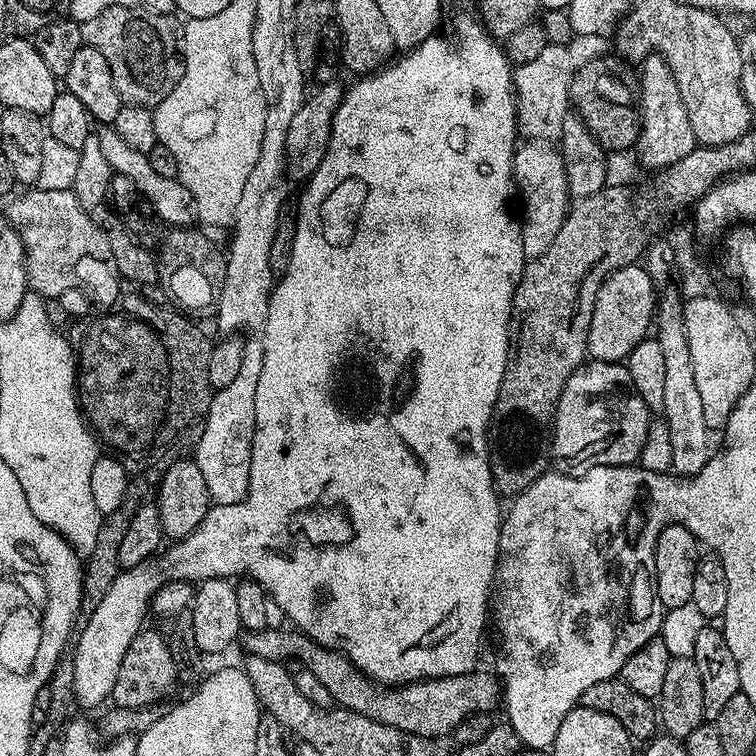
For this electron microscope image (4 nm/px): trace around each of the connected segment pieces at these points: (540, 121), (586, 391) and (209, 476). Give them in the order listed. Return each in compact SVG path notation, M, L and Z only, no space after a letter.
M548 43L531 62L515 65L512 87L516 94L516 126L519 135L536 142L556 142L562 134L562 118L570 110L570 82L578 67L567 44Z
M585 363L574 374L570 374L556 403L556 414L551 419L551 463L564 474L579 474L594 466L636 464L639 456L644 452L644 443L648 440L648 418L650 418L649 408L639 396L627 367L623 363Z
M246 354L242 358L242 366L230 386L217 388L211 393L208 411L203 417L204 429L200 432L200 441L196 444L194 459L198 470L202 470L202 479L206 481L208 499L213 505L237 504L243 500L250 486L250 454L254 442L254 390L258 390L258 374L262 374L262 358L259 354Z

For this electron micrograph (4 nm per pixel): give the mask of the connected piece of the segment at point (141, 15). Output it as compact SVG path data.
M114 6L110 10L102 10L102 14L80 24L85 45L98 50L98 54L102 54L106 62L110 62L110 74L114 74L114 86L118 86L118 94L125 104L158 105L162 102L162 98L166 98L166 94L170 94L170 90L174 90L174 86L178 86L184 73L182 44L178 39L178 28L175 28L168 19L167 15L151 12L145 8Z

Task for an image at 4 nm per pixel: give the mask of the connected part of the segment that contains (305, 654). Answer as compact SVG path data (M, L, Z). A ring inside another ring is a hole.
M288 626L282 628L267 627L253 632L241 631L238 644L244 647L243 651L250 656L281 662L297 659L304 670L310 671L322 682L323 686L326 686L330 698L339 707L348 708L350 711L362 714L374 722L382 722L386 726L394 726L398 730L418 734L427 740L444 738L440 736L451 737L453 730L458 726L458 722L462 722L479 712L485 714L495 713L495 708L498 708L502 700L502 685L491 671L488 671L488 673L473 670L457 676L438 676L435 680L416 680L413 684L401 684L399 686L378 684L362 670L358 670L358 666L354 666L354 662L350 662L350 658L345 656L344 653L335 652L333 648L322 646L318 642L314 642L305 632L293 630Z

